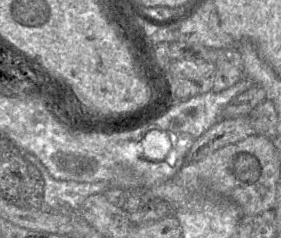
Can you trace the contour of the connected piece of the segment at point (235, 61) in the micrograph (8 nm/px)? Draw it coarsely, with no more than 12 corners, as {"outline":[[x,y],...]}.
{"outline":[[216,49],[211,91],[220,92],[244,77],[237,49]]}

